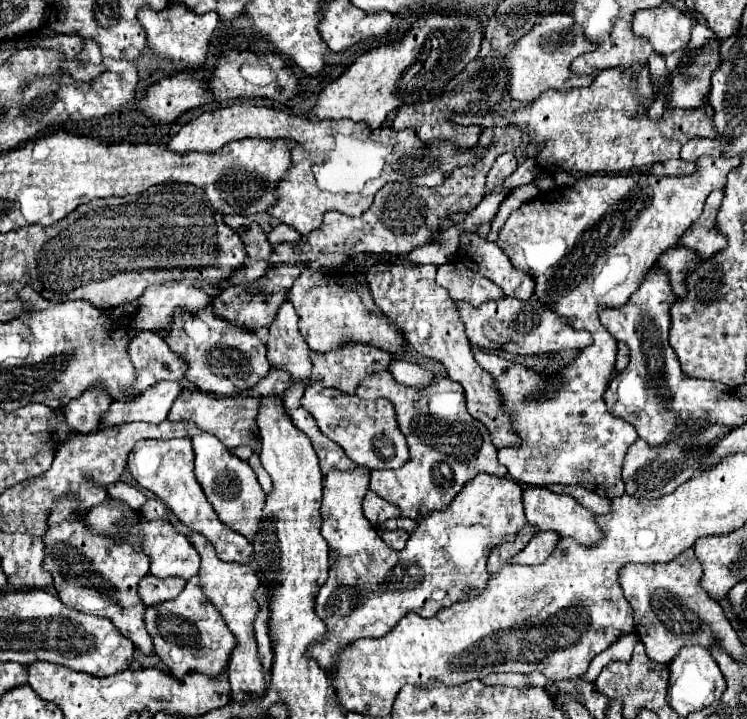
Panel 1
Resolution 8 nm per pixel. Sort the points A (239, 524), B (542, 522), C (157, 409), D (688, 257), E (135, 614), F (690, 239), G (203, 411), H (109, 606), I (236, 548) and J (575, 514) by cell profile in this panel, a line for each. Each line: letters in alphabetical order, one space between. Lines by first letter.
A
B J
C
D
E H
F
G
I

